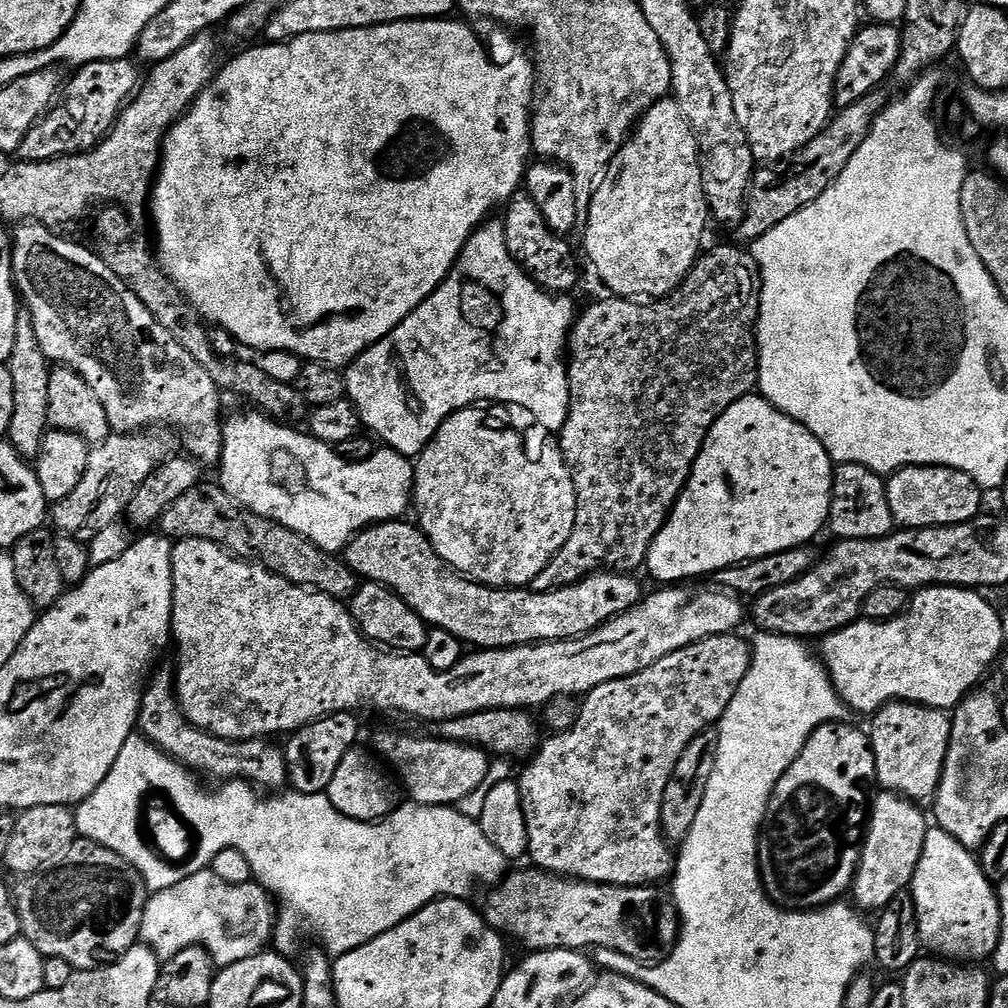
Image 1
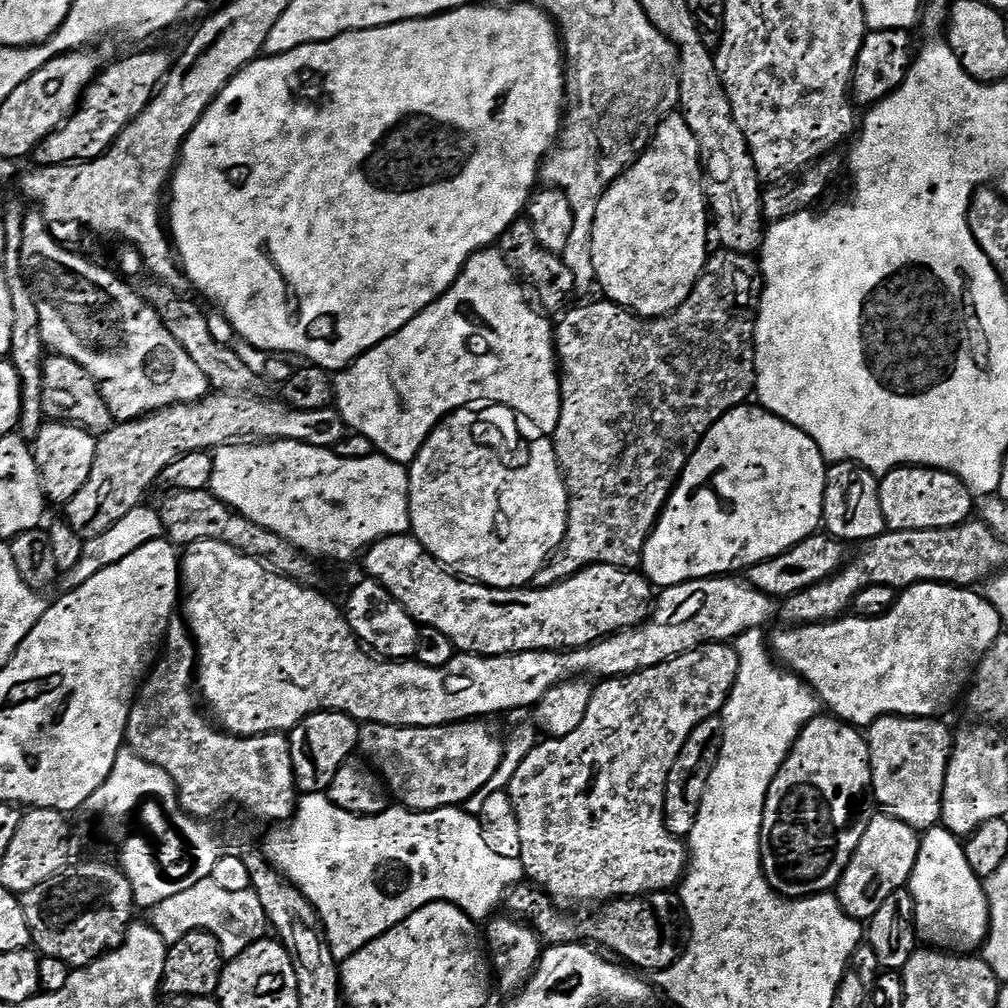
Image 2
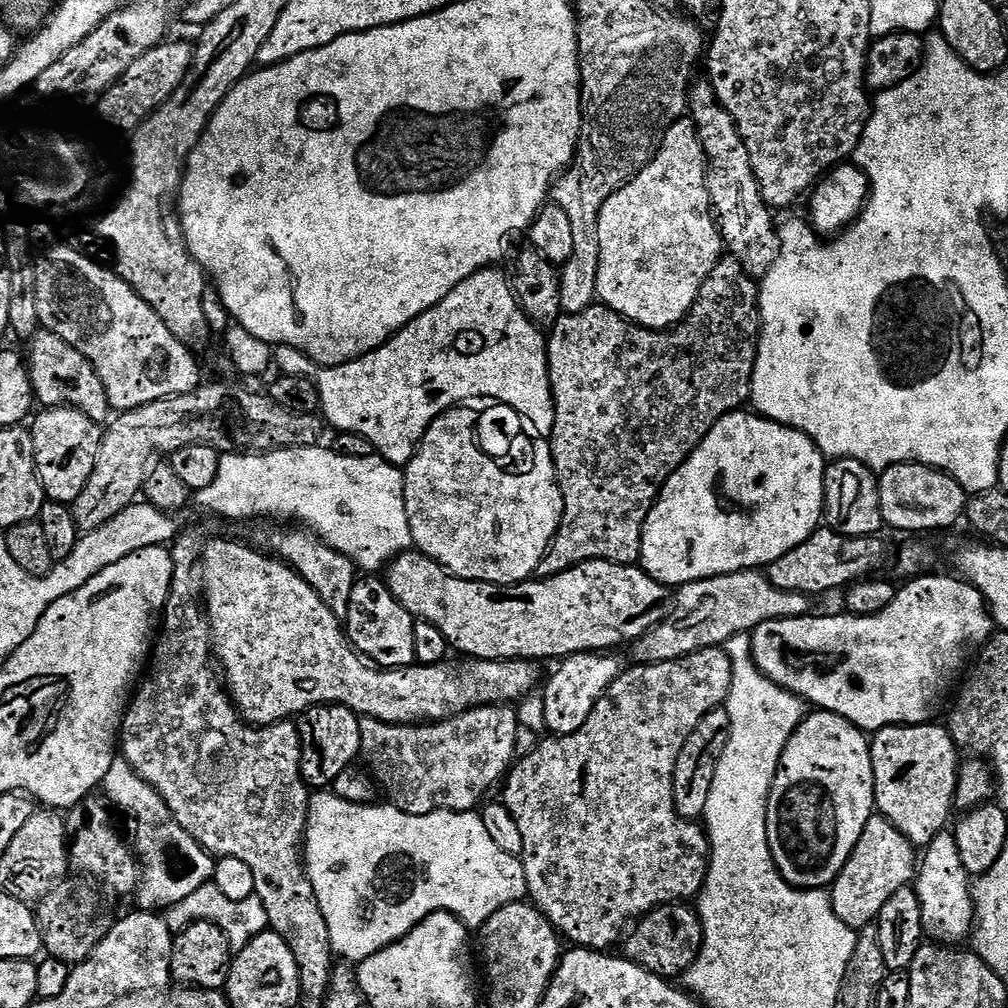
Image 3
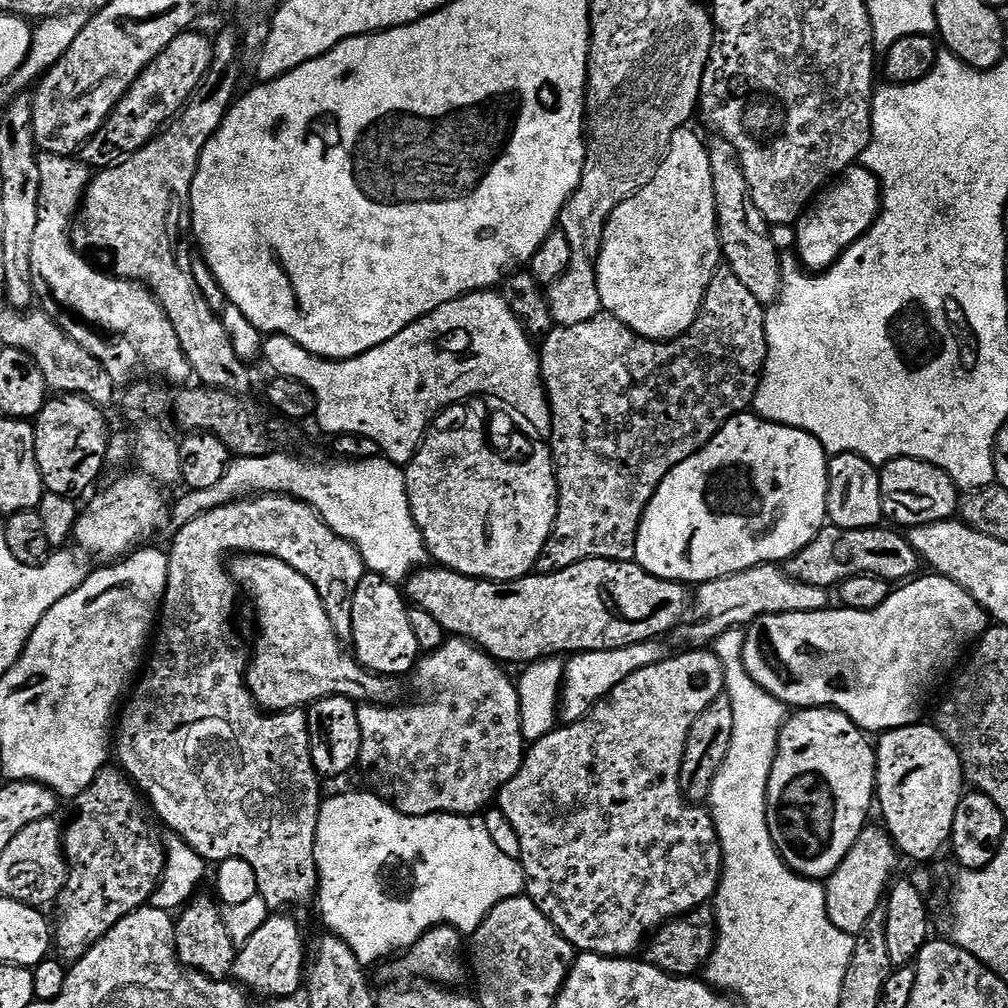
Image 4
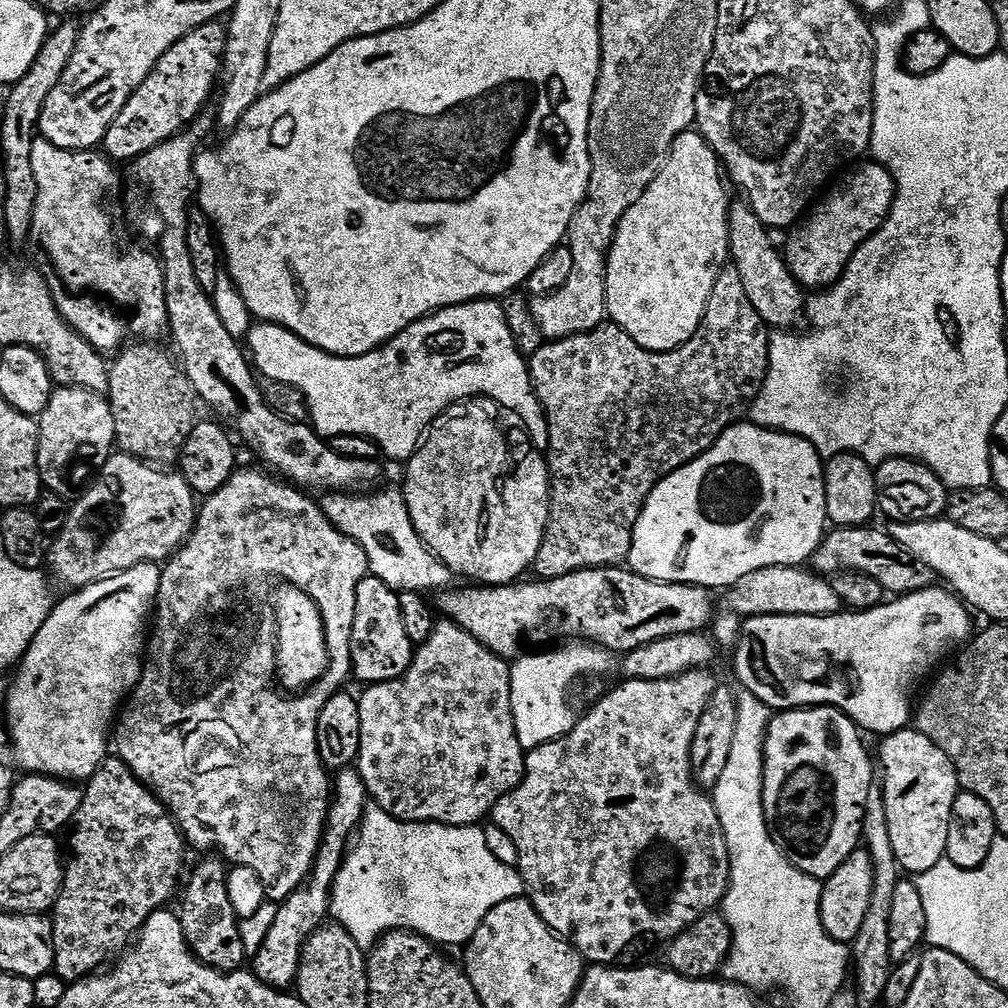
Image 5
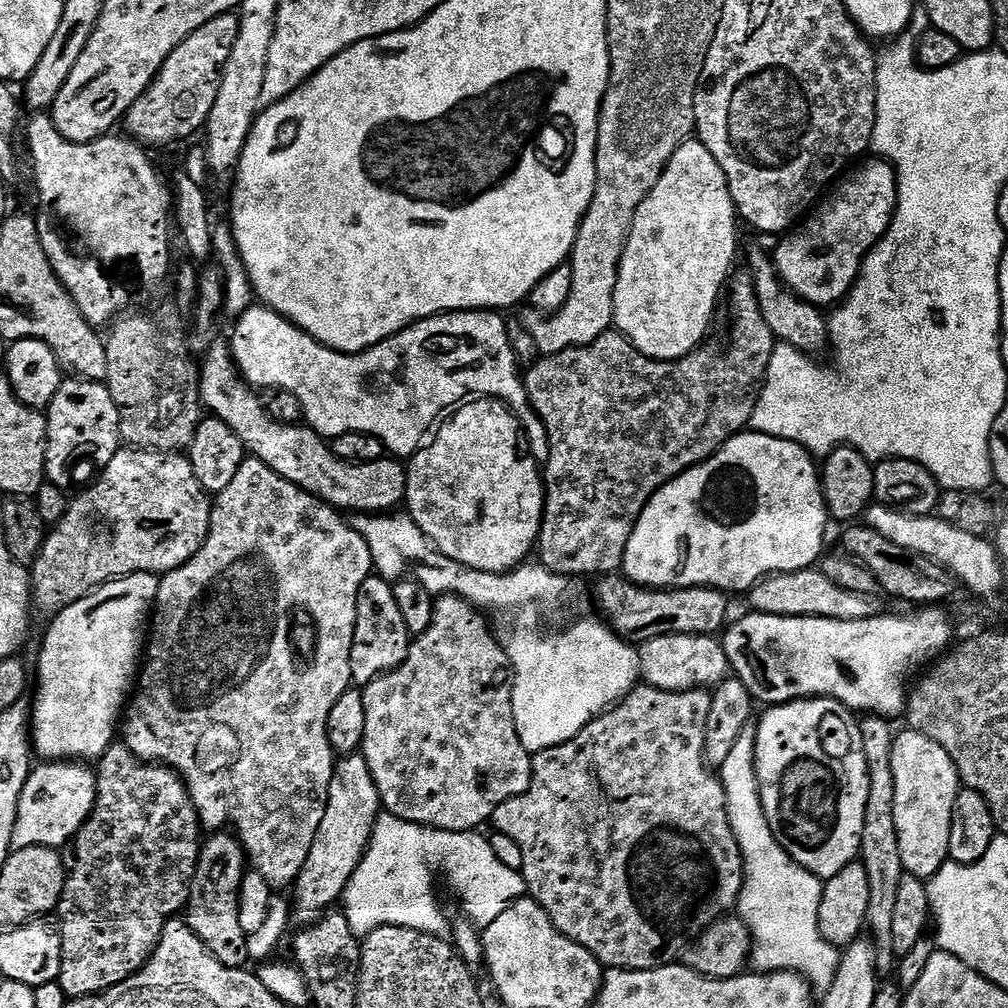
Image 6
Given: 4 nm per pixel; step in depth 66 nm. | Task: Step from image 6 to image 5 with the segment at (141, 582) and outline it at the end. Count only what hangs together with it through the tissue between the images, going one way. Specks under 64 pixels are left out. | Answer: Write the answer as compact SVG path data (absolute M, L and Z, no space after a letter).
M159 563L139 564L73 591L53 607L42 630L38 630L23 660L19 661L15 669L16 681L11 681L8 690L6 723L16 763L25 773L55 776L65 782L87 782L109 755L110 733L118 709L136 687L144 669L146 629L160 592L161 571Z

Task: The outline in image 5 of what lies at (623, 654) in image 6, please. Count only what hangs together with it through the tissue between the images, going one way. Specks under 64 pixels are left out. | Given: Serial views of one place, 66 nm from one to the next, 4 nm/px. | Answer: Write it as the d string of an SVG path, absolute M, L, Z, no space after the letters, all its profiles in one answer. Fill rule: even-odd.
M399 487L380 491L372 490L367 494L333 492L325 495L322 507L326 518L338 530L342 530L342 534L354 538L358 546L366 550L369 573L386 582L386 586L390 586L397 594L429 594L447 589L453 583L454 574L424 545L418 530L414 530L403 491ZM568 642L556 647L533 651L536 652L533 656L521 655L511 665L514 726L518 742L526 750L559 740L576 725L578 712L572 709L568 701L568 695L576 684L576 676L604 676L612 668L613 653L598 644Z

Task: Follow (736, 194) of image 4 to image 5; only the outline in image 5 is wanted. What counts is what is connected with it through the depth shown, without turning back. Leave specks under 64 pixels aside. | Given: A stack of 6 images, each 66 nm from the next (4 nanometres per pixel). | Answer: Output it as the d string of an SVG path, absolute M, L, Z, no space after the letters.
M733 203L728 213L728 255L731 263L742 274L742 286L746 286L746 295L750 297L750 303L754 310L758 310L758 318L767 324L772 330L792 330L795 324L805 323L806 320L806 292L797 284L788 263L784 261L783 255L772 245L769 229L756 217L755 212L748 207L747 203Z

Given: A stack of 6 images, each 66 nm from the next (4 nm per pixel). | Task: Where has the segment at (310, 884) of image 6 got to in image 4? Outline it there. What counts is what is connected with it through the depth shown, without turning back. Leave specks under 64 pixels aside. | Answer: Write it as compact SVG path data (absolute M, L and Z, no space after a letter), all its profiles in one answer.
M272 914L268 920L258 930L258 934L254 934L254 938L250 938L250 942L246 942L236 953L236 967L234 976L237 981L245 989L257 992L260 996L272 996L271 998L292 998L297 995L296 991L301 991L302 981L306 976L306 956L304 960L304 936L300 933L300 928L291 920L288 914Z

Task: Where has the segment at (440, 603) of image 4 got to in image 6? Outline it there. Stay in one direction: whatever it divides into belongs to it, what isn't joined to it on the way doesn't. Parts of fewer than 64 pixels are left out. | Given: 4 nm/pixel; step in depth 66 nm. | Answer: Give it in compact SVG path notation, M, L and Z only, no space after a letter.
M608 574L601 580L604 581L596 588L596 600L604 611L603 619L619 636L636 642L666 634L710 636L725 625L730 600L718 588L642 588L620 574Z

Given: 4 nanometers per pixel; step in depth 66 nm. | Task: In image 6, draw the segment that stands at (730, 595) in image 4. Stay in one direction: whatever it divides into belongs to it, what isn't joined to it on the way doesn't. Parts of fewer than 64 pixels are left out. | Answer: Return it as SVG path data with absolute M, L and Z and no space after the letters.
M815 567L804 568L800 572L777 572L774 576L765 576L750 589L746 596L747 603L753 613L762 616L813 616L814 618L830 618L831 620L865 620L877 615L876 600L871 596L850 594L850 590L842 590L842 586L834 586L826 574Z

